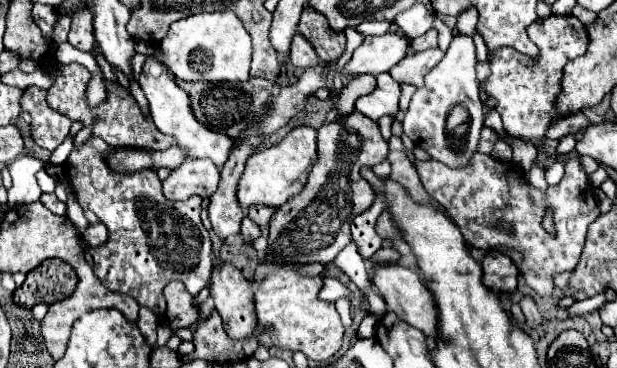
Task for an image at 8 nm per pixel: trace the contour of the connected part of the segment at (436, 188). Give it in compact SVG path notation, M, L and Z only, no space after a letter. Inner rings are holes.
M479 152L475 154L475 160L471 160L471 168L455 170L435 160L415 160L413 166L427 194L449 212L473 248L489 250L501 246L523 256L519 272L523 274L527 286L541 296L549 296L553 292L555 274L575 270L585 246L587 228L601 216L593 186L589 184L577 158L567 160L563 180L547 190L539 190L525 182L523 172L511 162L501 162ZM547 212L553 214L555 234L549 234L543 228L543 218Z

